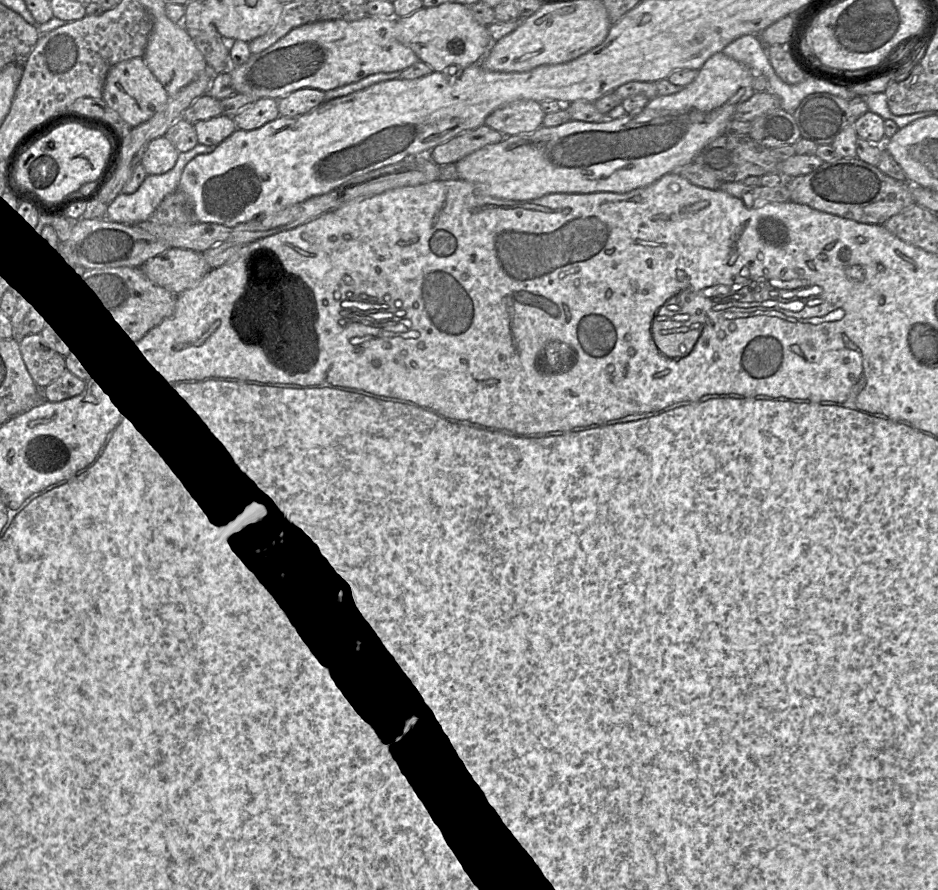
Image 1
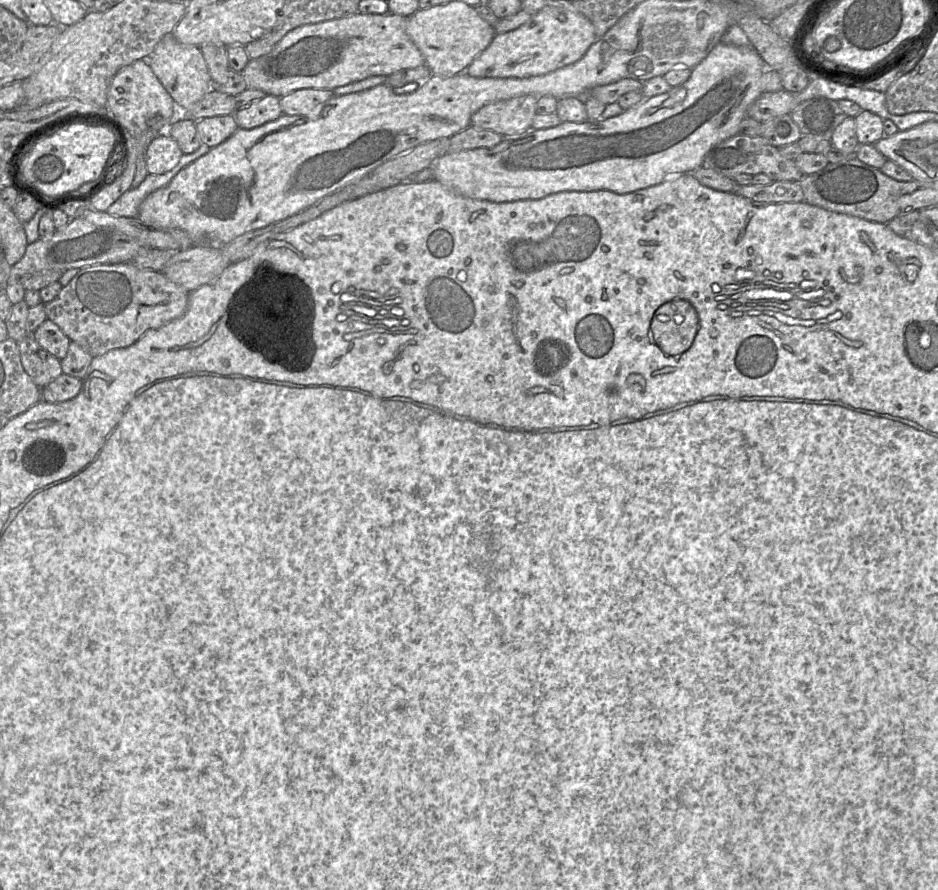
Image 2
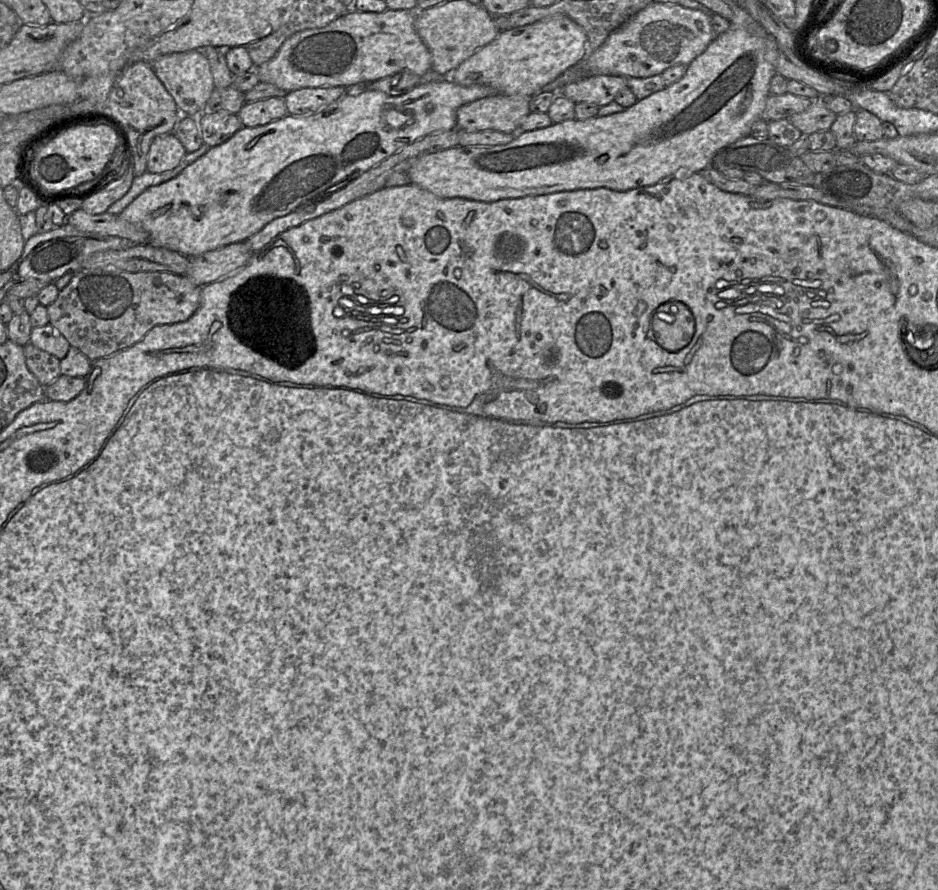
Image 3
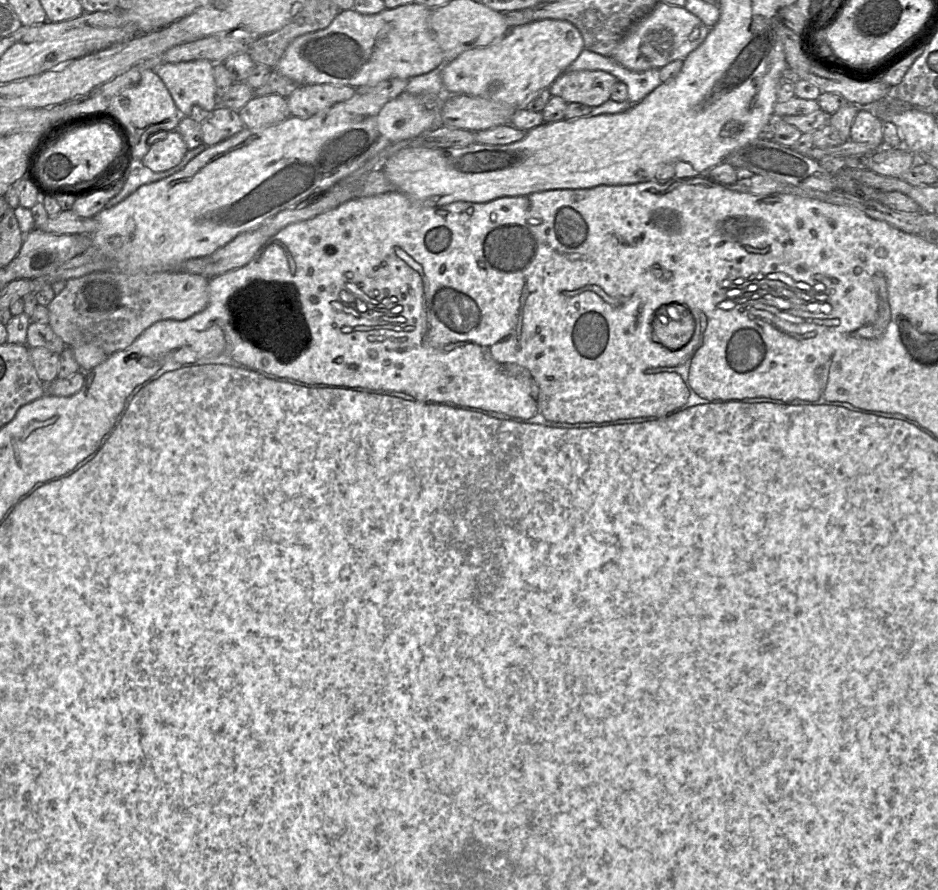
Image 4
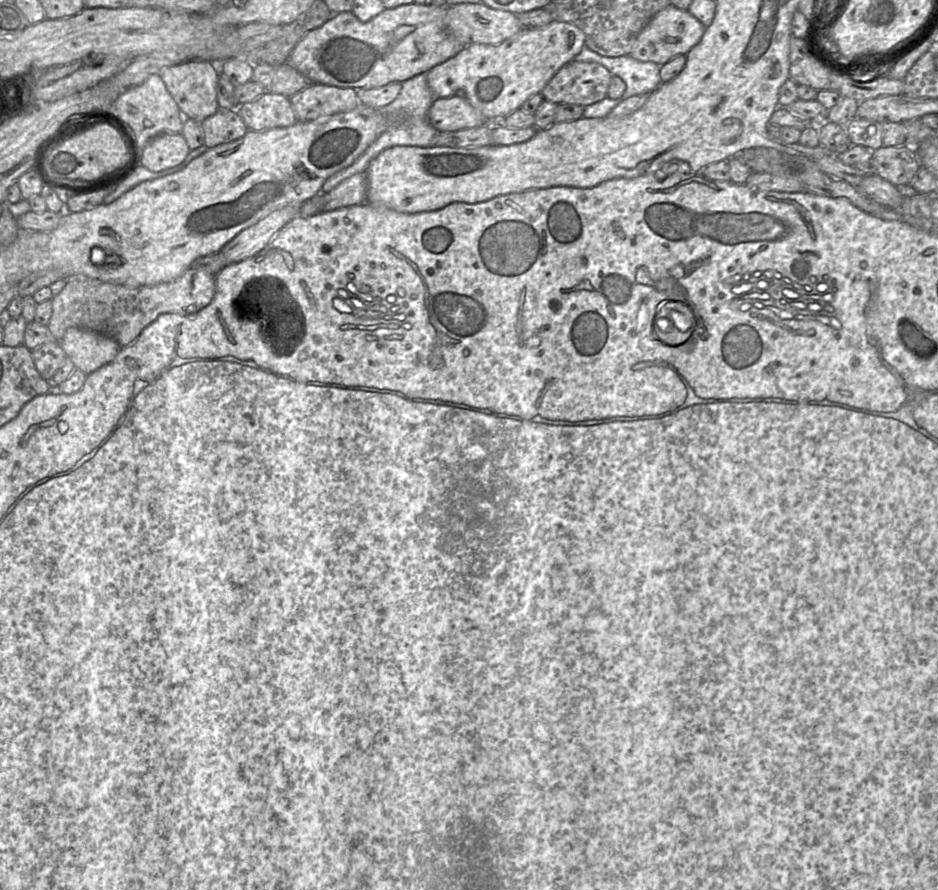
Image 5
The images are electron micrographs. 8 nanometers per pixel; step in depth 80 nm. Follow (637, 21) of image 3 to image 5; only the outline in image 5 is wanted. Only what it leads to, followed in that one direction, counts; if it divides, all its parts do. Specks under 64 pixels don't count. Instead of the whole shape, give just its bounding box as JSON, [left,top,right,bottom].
[629,5,706,65]

